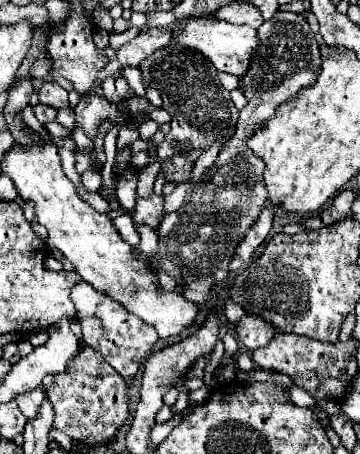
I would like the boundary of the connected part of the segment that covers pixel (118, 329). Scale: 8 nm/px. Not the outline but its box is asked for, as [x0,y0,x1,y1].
[71,279,159,377]

